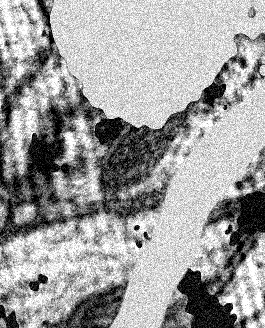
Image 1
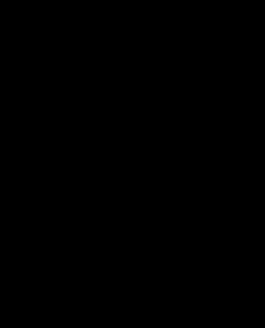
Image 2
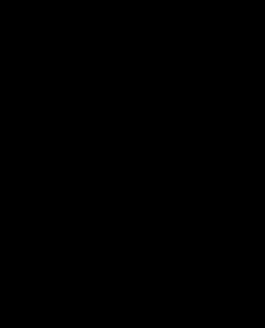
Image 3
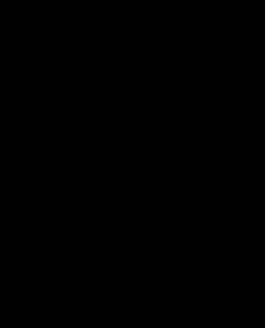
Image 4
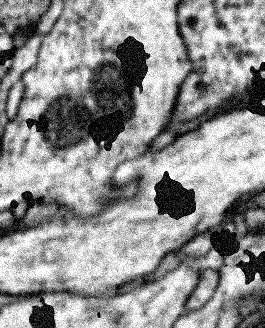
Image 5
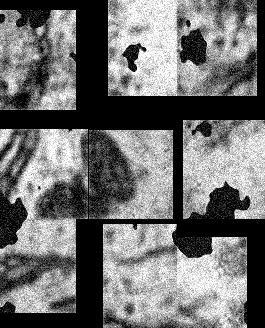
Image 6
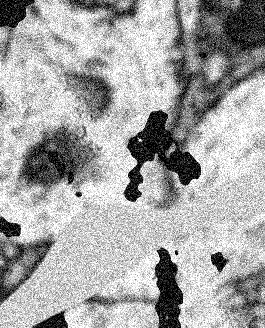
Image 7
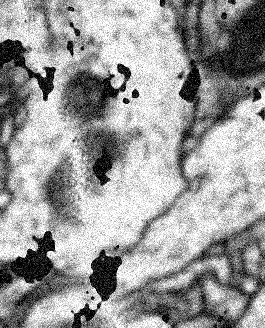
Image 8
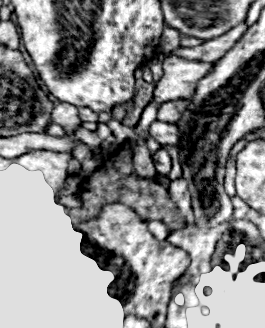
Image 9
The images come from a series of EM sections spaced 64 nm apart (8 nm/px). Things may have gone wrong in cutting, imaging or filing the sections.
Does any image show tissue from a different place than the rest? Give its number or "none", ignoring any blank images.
9

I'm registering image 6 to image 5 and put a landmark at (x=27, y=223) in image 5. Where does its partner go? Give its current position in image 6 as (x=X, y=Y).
(x=24, y=272)

